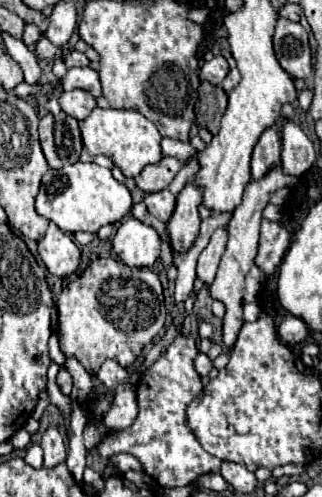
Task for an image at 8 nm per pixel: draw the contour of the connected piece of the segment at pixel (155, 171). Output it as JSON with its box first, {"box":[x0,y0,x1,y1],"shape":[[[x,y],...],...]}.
{"box":[136,156,182,194],"shape":[[[164,156],[158,164],[150,164],[142,170],[140,176],[136,176],[136,186],[140,190],[144,190],[146,194],[150,192],[160,192],[164,190],[172,180],[174,176],[182,170],[182,162],[176,160],[176,158],[170,158],[170,156]]]}

